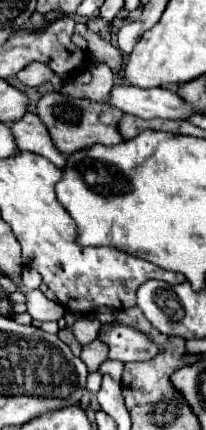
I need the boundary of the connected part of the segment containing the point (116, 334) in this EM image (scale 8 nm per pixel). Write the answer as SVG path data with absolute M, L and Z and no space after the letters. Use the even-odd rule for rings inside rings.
M100 327L98 339L108 347L108 359L116 361L148 361L158 355L158 345L144 333L130 327Z

